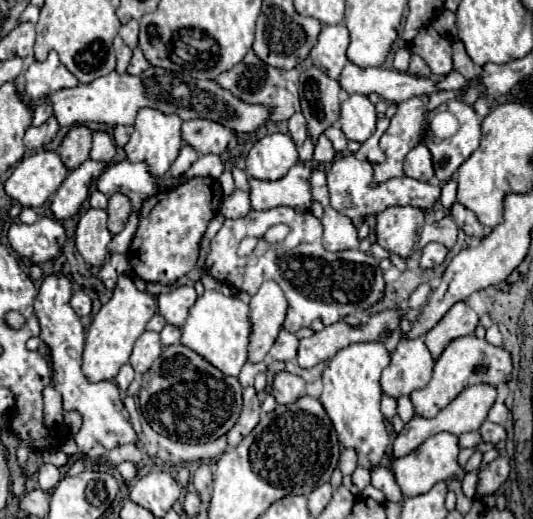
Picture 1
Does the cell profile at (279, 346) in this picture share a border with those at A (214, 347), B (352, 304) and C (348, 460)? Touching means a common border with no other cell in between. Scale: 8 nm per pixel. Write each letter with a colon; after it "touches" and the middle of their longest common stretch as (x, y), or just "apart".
A: apart
B: touches (288, 331)
C: apart

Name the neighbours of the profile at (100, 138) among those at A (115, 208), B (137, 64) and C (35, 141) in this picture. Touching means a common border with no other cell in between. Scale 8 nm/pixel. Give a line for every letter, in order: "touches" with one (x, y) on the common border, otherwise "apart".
A: apart
B: apart
C: apart

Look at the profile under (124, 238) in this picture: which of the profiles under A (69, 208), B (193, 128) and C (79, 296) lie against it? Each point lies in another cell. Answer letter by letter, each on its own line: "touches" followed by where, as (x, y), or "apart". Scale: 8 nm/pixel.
A: apart
B: apart
C: apart

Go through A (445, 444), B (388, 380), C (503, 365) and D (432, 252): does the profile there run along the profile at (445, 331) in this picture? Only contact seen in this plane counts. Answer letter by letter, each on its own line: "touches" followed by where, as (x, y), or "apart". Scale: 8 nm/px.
A: apart
B: touches (427, 348)
C: touches (451, 341)
D: apart

